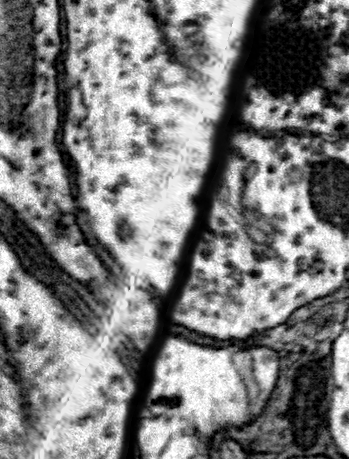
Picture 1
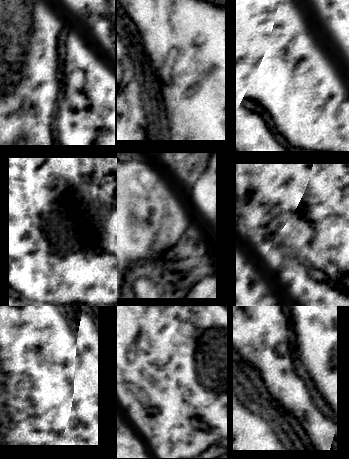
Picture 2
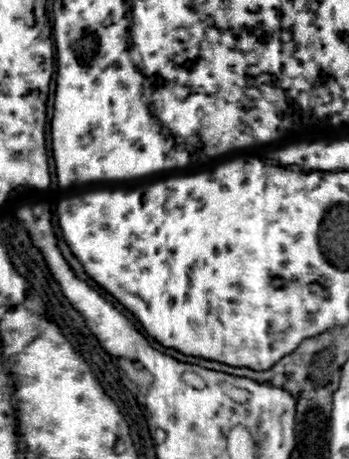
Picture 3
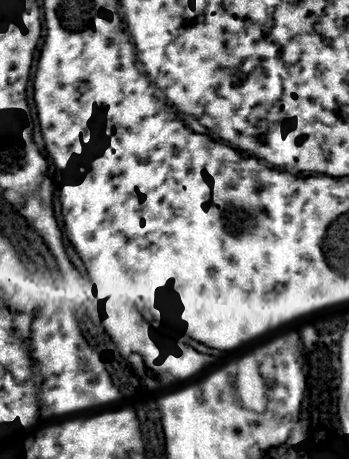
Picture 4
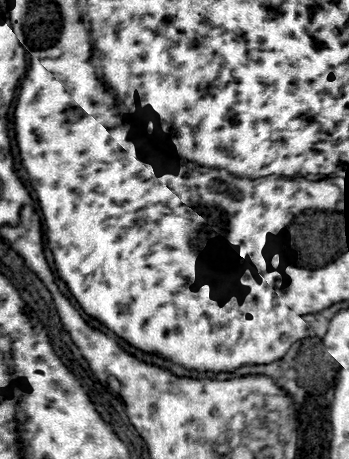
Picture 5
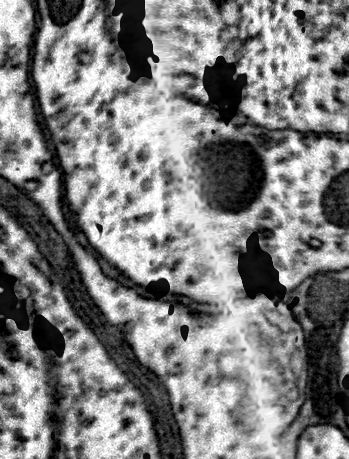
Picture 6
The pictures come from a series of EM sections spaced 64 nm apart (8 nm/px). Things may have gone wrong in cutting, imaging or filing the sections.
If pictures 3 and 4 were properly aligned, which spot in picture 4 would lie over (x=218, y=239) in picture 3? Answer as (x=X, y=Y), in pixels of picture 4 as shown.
(x=235, y=246)

